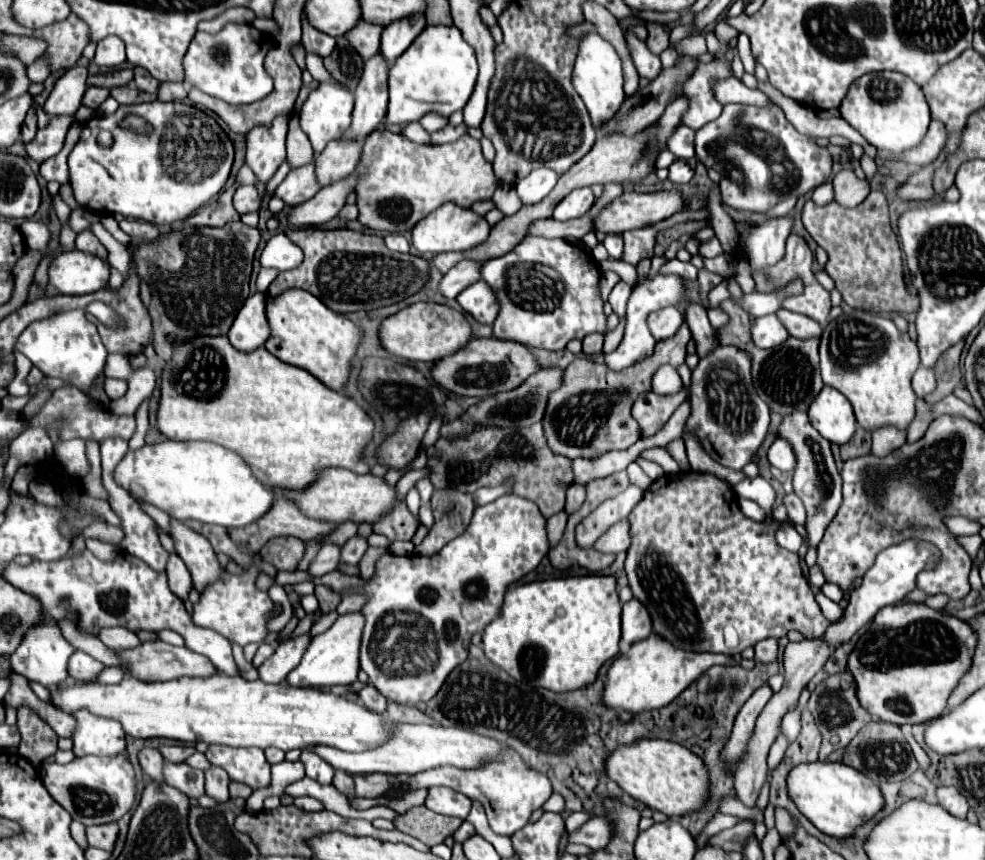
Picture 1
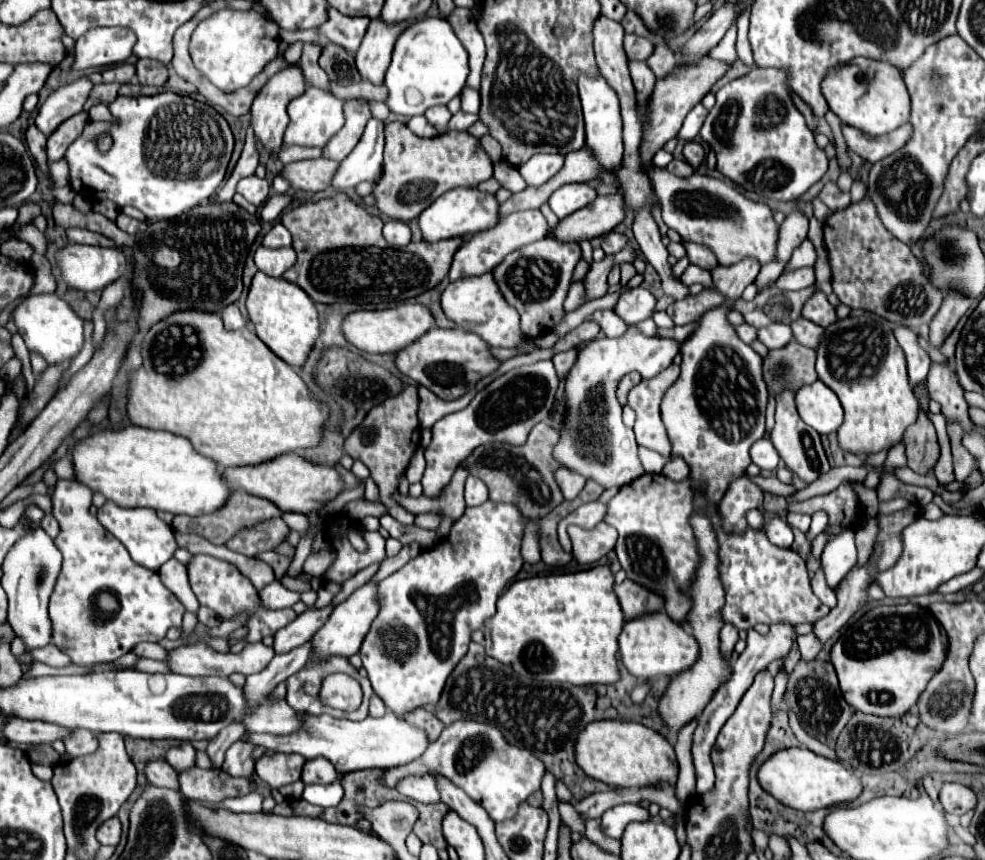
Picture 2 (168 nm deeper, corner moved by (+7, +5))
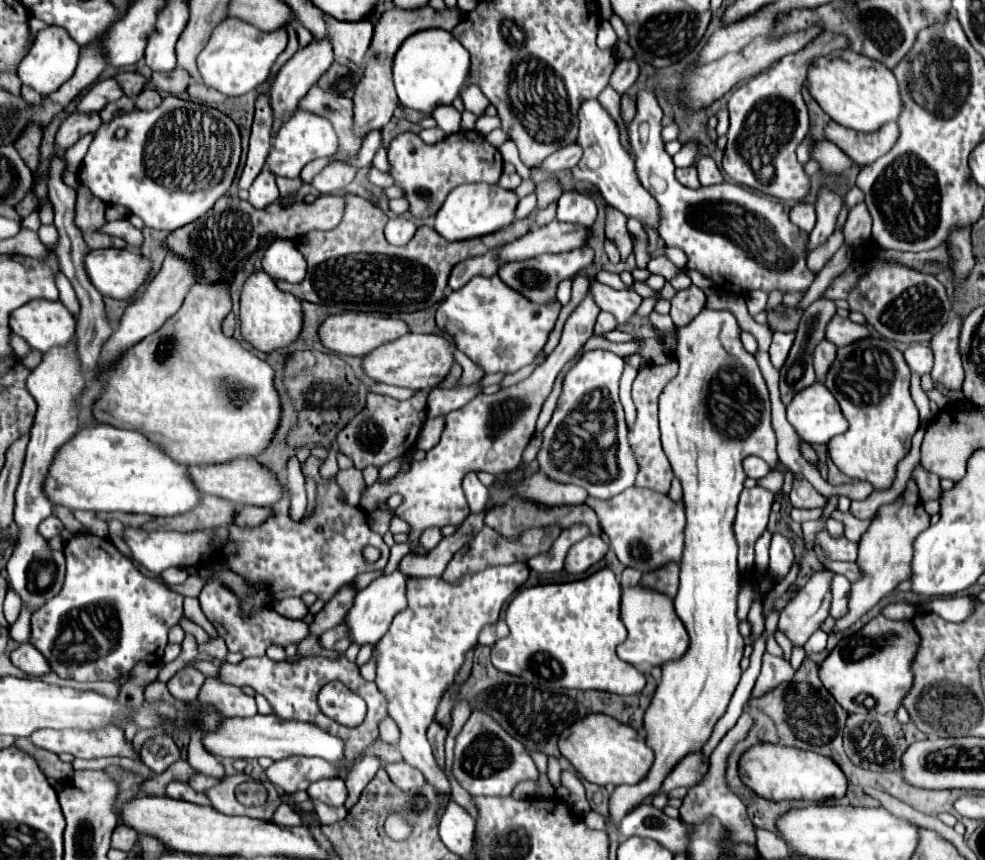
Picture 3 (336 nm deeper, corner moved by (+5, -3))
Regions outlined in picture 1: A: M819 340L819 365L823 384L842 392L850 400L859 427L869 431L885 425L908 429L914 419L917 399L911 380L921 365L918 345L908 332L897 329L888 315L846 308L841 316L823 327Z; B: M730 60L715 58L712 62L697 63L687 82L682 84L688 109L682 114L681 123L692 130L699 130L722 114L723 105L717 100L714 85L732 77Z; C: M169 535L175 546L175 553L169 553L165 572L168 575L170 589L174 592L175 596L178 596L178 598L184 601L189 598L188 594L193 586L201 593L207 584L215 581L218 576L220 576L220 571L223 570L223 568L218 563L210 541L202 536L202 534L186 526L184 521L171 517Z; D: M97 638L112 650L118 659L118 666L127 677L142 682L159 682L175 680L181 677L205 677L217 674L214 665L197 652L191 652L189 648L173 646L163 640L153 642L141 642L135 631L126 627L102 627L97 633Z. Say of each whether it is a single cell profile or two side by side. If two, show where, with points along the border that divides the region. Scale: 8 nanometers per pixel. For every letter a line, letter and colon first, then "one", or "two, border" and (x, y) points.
A: one
B: one
C: two, border (174, 553), (183, 561), (193, 585)
D: two, border (141, 643), (133, 647), (114, 648), (112, 650)

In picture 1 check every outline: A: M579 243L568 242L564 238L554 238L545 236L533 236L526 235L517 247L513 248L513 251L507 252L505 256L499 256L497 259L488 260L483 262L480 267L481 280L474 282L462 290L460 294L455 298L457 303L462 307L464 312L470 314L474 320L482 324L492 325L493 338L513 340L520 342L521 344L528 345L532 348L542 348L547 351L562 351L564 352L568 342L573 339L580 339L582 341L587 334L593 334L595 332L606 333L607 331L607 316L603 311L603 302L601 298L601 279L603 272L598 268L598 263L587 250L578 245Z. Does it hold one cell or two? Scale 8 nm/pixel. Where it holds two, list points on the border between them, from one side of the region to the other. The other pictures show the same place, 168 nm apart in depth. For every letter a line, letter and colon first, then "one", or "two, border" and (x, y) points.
A: two, border (481, 280), (495, 295), (498, 304), (498, 310), (492, 325)

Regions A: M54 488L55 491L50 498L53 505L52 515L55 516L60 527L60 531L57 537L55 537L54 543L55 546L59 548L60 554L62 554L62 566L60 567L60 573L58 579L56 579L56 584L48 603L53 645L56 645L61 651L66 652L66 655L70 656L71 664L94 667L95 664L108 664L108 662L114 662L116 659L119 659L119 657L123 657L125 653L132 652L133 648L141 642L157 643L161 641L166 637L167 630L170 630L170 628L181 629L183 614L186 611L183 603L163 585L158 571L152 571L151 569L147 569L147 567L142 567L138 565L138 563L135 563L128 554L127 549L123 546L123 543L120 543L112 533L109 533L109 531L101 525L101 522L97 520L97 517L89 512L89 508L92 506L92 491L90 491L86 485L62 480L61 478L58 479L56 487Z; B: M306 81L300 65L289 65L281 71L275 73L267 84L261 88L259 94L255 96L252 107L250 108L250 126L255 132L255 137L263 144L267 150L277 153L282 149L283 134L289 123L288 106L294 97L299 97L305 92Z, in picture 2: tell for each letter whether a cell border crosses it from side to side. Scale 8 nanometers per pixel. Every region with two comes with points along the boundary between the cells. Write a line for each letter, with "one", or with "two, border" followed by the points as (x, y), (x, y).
A: one
B: one

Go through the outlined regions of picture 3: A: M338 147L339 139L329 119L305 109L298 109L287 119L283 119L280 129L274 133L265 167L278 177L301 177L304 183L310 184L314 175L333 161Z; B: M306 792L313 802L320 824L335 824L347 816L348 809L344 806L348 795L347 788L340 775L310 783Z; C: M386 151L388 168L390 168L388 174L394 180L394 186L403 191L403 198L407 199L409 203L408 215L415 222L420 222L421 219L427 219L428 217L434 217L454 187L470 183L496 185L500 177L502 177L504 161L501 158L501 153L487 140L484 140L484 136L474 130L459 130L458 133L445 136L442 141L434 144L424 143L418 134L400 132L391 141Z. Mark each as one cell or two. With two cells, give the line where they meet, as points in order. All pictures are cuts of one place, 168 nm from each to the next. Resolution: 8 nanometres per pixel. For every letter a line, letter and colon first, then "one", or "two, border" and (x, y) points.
A: two, border (332, 158), (327, 156), (311, 160), (300, 171), (298, 174), (300, 176)
B: two, border (311, 799), (320, 799), (333, 806), (343, 805)
C: one

